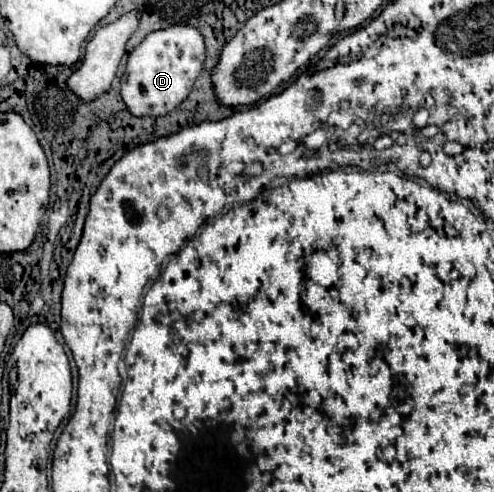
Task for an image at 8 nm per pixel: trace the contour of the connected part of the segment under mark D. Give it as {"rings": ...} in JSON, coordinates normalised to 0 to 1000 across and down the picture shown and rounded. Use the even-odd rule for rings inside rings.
{"rings":[[[356,53],[300,69],[271,98],[247,163],[247,203],[267,236],[336,236],[377,203],[389,171],[409,146],[413,81],[389,53]]]}

